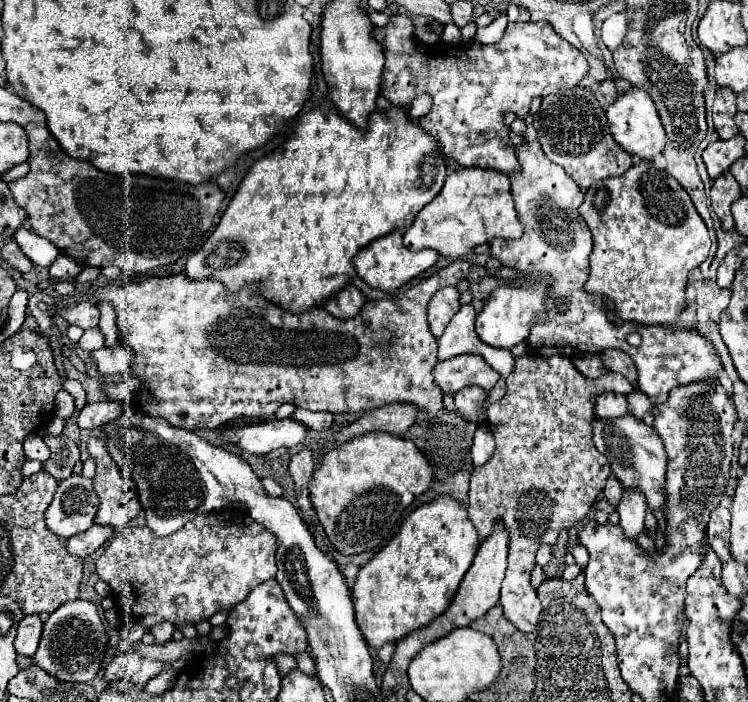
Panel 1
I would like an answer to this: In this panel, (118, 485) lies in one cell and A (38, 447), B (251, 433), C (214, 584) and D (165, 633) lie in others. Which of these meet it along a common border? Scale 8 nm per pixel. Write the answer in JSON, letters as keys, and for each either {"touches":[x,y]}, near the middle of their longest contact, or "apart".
{"A":"apart","B":"apart","C":{"touches":[122,526]},"D":"apart"}

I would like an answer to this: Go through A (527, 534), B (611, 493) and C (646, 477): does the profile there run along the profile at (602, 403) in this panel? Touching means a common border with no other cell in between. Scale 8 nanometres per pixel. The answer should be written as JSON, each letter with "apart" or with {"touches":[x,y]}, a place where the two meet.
{"A":{"touches":[600,393]},"B":"apart","C":{"touches":[610,418]}}

